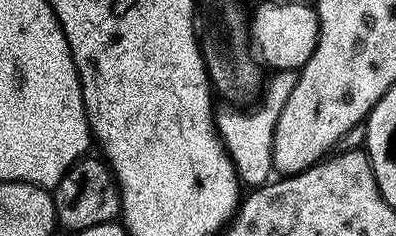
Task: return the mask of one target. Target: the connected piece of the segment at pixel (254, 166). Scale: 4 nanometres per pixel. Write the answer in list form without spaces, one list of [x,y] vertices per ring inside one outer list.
[[[278,70],[271,76],[274,77],[271,80],[269,77],[260,99],[253,106],[247,108],[226,106],[226,109],[223,112],[221,109],[216,116],[215,127],[218,129],[222,144],[238,172],[239,181],[245,187],[248,185],[248,188],[262,187],[269,181],[268,174],[273,171],[272,148],[275,126],[280,118],[280,110],[284,110],[284,102],[288,102],[288,94],[296,90],[298,81],[298,72],[294,70]]]

